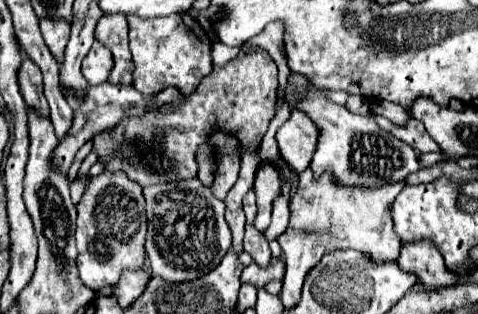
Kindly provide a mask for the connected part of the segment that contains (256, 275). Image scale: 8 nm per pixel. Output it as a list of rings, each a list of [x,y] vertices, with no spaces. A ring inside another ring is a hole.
[[[271,259],[271,267],[259,267],[257,263],[251,263],[243,269],[241,273],[241,283],[251,283],[255,285],[257,289],[265,287],[269,281],[273,279],[283,279],[285,275],[285,267],[283,267],[283,261],[281,259]]]

